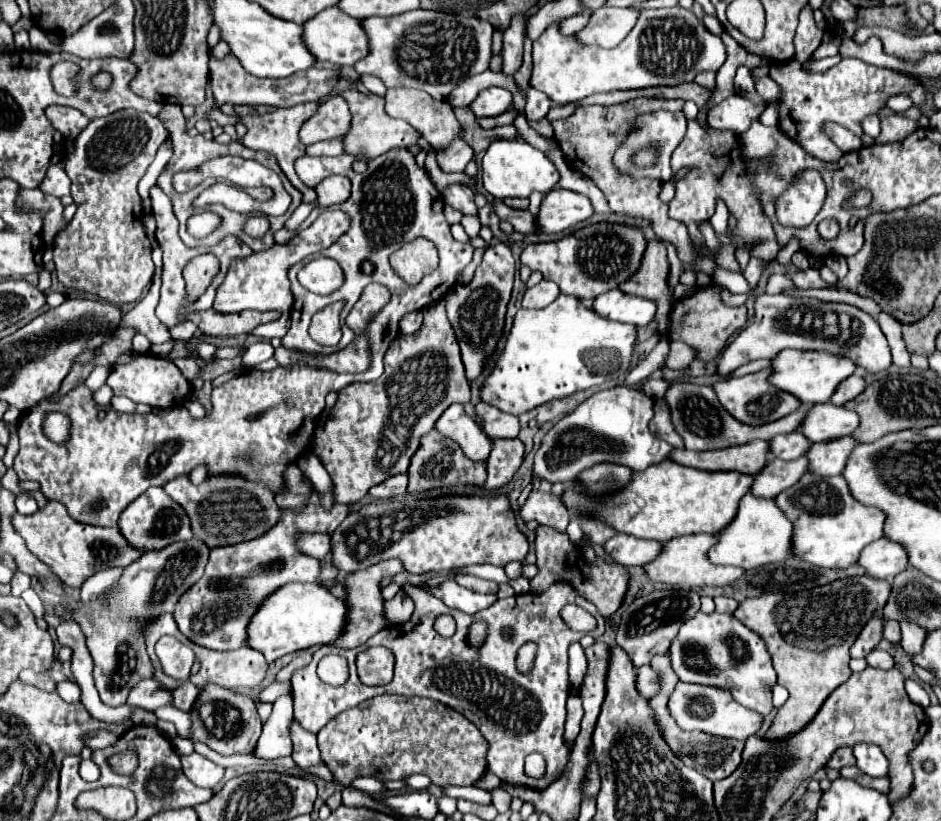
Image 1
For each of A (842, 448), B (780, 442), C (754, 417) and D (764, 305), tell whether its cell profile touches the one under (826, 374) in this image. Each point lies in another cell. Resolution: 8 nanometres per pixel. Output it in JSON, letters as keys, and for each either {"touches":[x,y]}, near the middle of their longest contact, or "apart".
{"A":"apart","B":"apart","C":{"touches":[782,389]},"D":{"touches":[819,349]}}

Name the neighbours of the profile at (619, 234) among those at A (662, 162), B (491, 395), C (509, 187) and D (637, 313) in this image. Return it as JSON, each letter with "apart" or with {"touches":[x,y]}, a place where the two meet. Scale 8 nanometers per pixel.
{"A":"apart","B":{"touches":[570,295]},"C":"apart","D":{"touches":[606,291]}}

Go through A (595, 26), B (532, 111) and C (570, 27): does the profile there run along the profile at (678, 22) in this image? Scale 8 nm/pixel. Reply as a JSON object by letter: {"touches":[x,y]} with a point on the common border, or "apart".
{"A":{"touches":[610,47]},"B":{"touches":[544,92]},"C":{"touches":[564,33]}}

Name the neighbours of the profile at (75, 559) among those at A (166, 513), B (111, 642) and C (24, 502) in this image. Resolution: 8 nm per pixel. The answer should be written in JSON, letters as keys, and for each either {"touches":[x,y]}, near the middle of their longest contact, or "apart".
{"A":{"touches":[128,541]},"B":{"touches":[133,562]},"C":{"touches":[27,514]}}

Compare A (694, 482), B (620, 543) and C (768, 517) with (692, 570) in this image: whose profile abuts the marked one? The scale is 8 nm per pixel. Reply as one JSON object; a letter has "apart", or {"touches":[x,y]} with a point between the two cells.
{"A":{"touches":[690,533]},"B":{"touches":[657,558]},"C":{"touches":[721,564]}}

